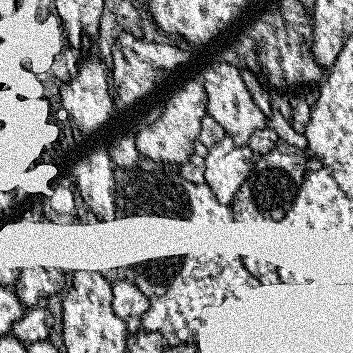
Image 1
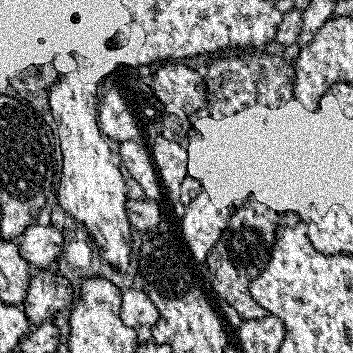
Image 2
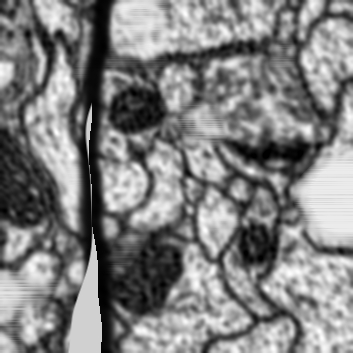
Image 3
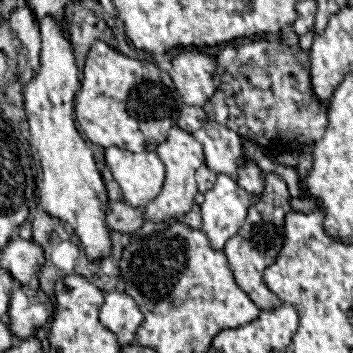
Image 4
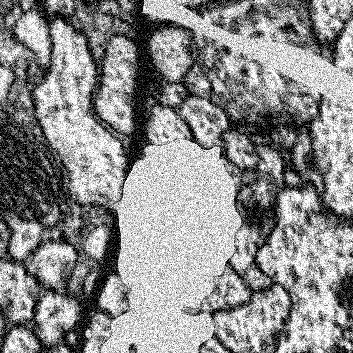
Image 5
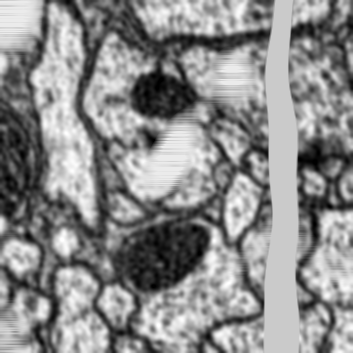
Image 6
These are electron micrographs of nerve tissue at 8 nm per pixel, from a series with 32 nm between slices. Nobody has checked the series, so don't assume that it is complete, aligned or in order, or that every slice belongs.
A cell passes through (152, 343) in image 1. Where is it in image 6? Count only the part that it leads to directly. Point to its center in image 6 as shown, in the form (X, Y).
(130, 351)

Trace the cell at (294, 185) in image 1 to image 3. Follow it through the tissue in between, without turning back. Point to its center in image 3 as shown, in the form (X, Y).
(255, 244)

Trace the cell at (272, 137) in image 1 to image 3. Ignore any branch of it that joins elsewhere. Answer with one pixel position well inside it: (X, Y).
(240, 190)

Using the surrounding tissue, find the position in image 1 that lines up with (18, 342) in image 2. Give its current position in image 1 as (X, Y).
(12, 329)

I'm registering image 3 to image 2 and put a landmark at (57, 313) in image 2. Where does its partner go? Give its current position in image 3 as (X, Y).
(49, 333)

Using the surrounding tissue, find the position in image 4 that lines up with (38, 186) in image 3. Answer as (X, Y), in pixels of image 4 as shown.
(25, 173)

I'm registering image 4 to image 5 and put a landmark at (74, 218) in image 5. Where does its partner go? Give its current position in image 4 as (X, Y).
(41, 224)

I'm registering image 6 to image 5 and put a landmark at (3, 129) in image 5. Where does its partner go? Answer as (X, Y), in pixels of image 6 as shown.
(2, 115)

